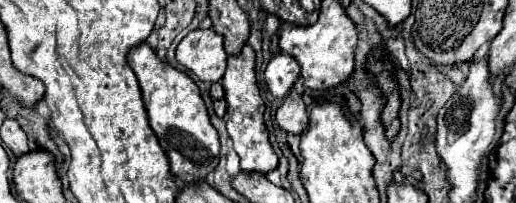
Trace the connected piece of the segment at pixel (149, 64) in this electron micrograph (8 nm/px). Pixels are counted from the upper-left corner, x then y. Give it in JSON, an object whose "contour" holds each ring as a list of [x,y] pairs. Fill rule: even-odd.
{"contour":[[[140,44],[136,50],[132,48],[128,54],[128,64],[138,76],[150,128],[170,158],[172,174],[178,176],[184,184],[198,184],[198,180],[204,182],[220,162],[220,138],[216,128],[210,124],[208,110],[198,86],[188,74],[158,60],[148,44]]]}

